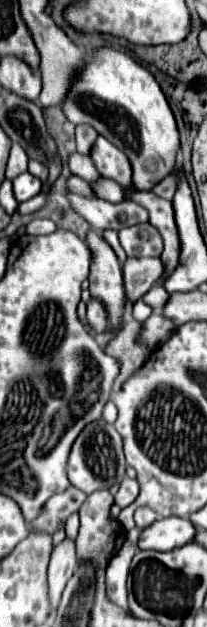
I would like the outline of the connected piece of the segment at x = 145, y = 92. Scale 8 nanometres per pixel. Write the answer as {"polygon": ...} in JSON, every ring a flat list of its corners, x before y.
{"polygon":[[109,47,97,49,95,55,87,59,83,73,75,79,61,109,71,123,93,125,99,135,129,157,133,185,137,189,153,189,173,171,173,161,181,149,173,111,155,77,127,53]]}

